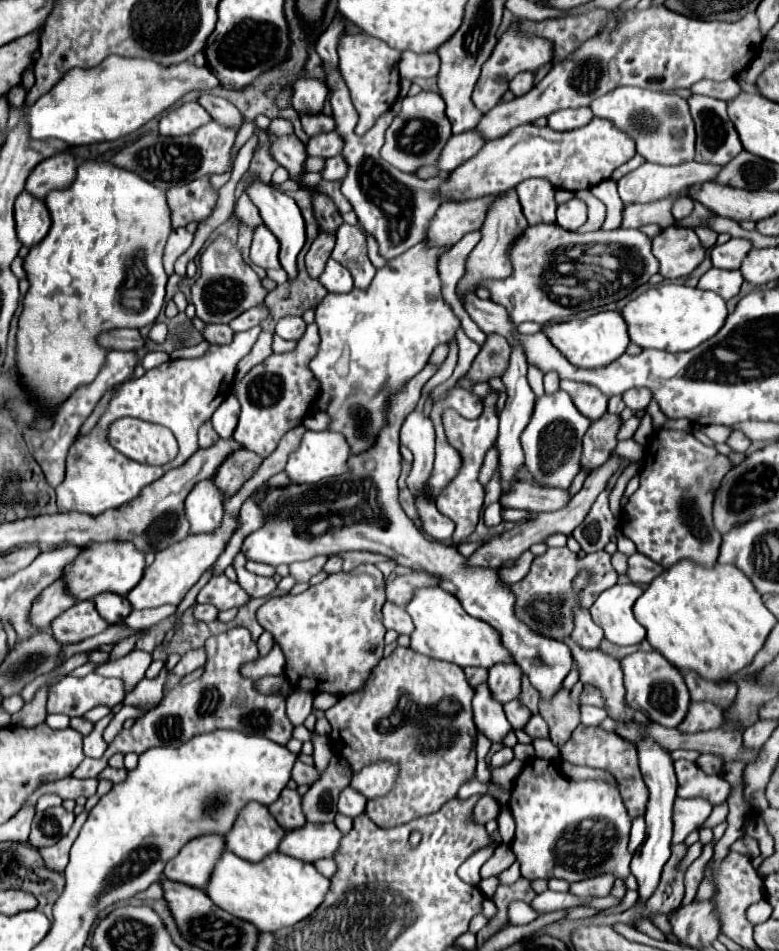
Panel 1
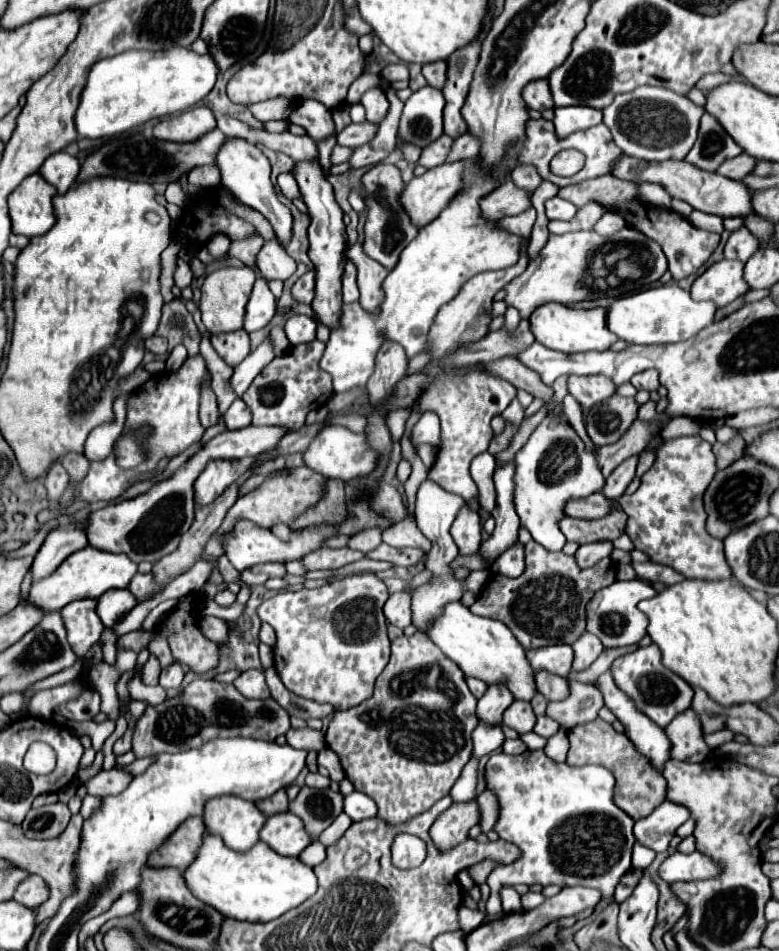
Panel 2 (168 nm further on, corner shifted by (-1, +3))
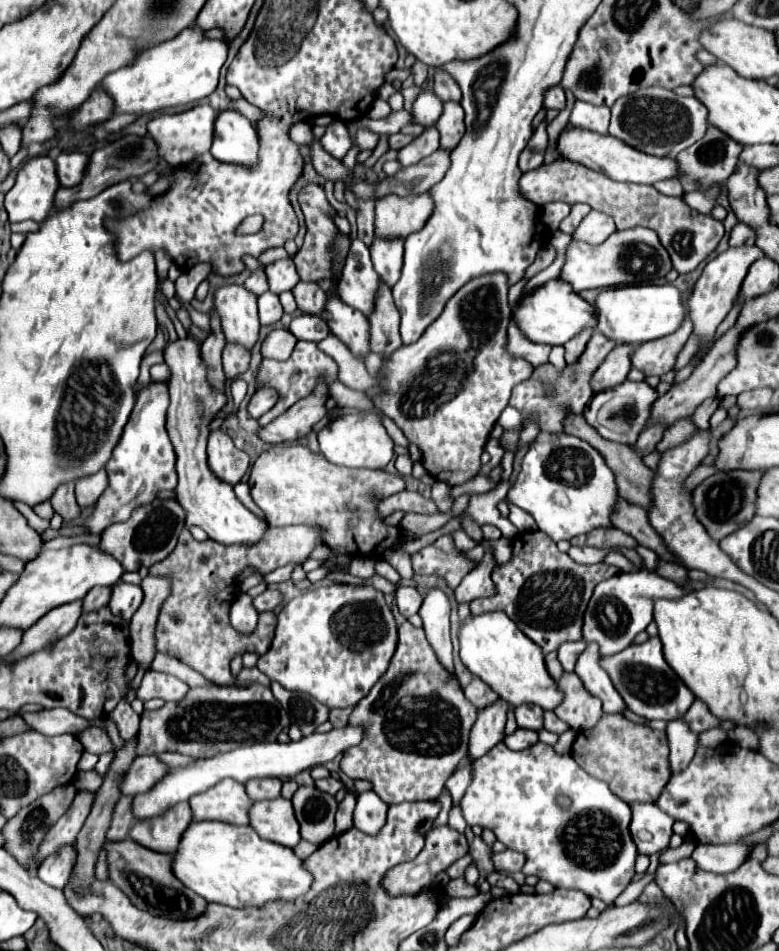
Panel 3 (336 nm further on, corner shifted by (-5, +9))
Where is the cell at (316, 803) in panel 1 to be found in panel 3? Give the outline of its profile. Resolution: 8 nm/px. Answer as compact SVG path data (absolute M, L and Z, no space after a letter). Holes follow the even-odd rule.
M299 787L291 801L305 841L323 845L333 837L337 813L337 799L333 795L317 787Z

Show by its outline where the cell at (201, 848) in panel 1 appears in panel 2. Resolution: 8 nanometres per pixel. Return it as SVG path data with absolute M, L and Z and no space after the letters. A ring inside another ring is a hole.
M195 815L185 819L177 827L177 831L173 831L169 839L149 855L147 865L149 867L179 867L183 871L185 867L189 867L189 863L193 863L195 853L201 845L203 833L205 833L205 825L201 817Z

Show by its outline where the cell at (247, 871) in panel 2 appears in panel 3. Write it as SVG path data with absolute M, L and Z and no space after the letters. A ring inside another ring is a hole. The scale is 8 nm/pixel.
M193 821L173 855L175 875L207 903L263 907L271 901L293 901L311 889L313 877L293 849L261 839L255 829L221 821Z

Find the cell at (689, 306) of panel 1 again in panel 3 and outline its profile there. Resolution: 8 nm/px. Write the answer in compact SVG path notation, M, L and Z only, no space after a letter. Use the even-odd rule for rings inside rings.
M673 283L665 285L629 285L603 291L597 301L597 329L619 343L641 345L645 341L661 339L675 333L689 317L689 307L681 299L681 291Z

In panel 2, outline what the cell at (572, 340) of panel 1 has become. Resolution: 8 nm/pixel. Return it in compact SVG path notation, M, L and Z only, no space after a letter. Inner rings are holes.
M543 303L539 309L533 311L529 317L531 333L535 335L535 341L563 353L581 353L581 351L603 351L609 349L611 343L617 341L611 331L607 331L607 311L603 307L595 309L571 309L559 303Z

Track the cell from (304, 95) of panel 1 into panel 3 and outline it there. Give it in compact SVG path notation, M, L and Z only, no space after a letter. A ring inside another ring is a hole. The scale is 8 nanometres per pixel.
M333 119L333 121L325 127L325 135L321 137L321 145L323 145L325 151L329 151L335 159L343 159L345 153L351 149L351 137L349 137L349 131L347 131L345 123L341 123L339 119Z

